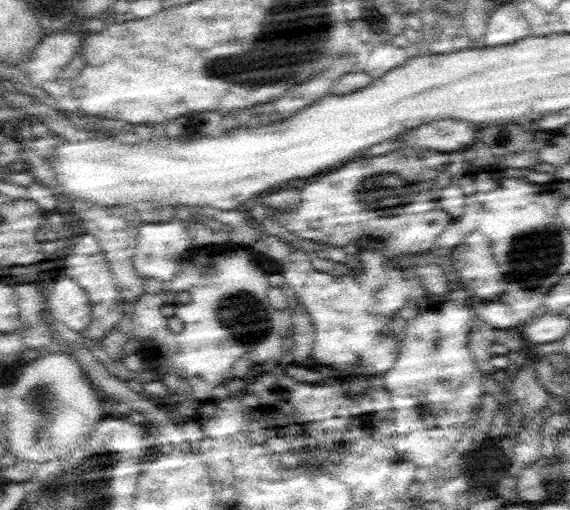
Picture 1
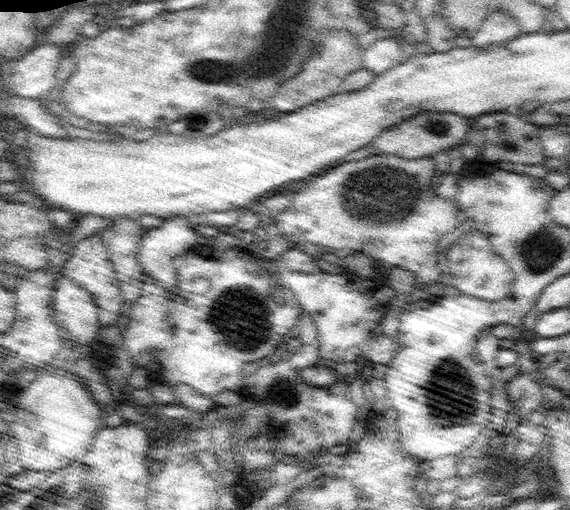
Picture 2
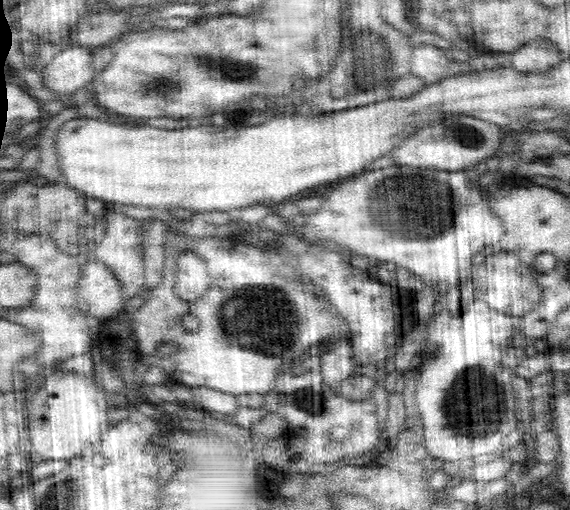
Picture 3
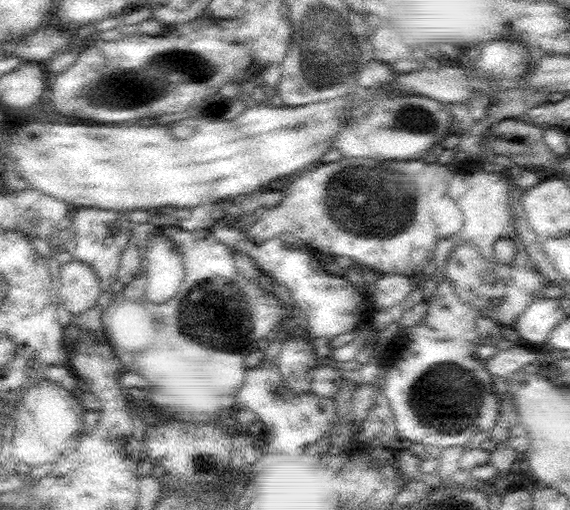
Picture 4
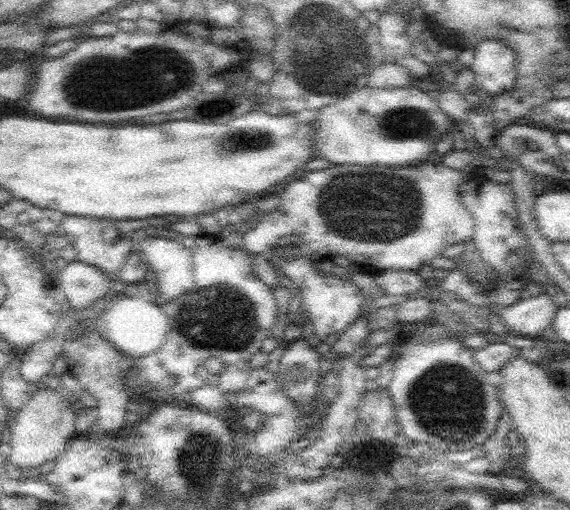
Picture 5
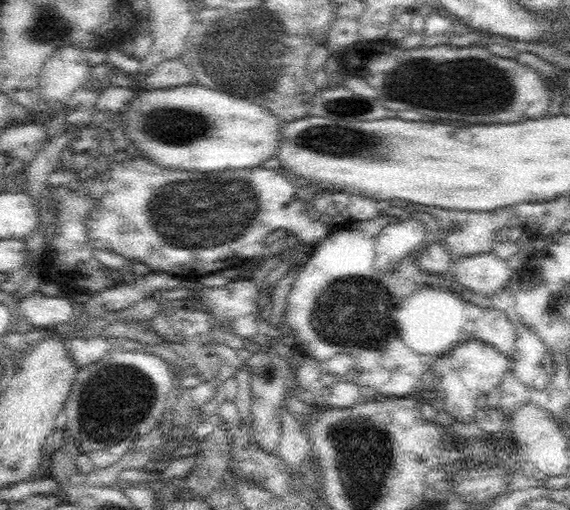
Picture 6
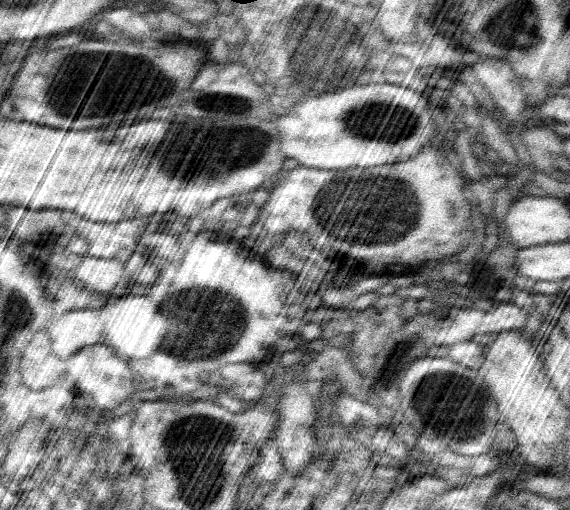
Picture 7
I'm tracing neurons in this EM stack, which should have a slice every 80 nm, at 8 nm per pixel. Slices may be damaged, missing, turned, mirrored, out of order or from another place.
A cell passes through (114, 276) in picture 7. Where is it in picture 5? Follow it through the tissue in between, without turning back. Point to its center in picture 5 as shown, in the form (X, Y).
(83, 284)

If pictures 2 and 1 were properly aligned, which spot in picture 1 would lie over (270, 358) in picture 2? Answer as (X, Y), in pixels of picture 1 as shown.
(267, 357)

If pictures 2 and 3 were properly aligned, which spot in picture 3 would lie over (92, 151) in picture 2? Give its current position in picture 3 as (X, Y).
(127, 140)

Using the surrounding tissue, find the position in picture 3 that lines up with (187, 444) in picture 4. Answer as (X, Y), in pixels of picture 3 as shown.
(203, 440)

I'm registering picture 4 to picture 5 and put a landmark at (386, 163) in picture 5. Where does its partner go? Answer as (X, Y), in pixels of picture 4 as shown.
(383, 158)

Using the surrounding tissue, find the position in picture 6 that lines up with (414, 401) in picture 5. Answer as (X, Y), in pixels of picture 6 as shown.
(151, 397)

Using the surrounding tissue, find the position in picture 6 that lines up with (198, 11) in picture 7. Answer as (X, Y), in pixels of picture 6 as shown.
(371, 23)

